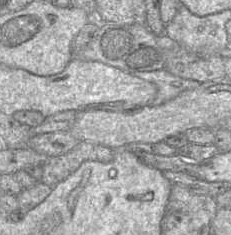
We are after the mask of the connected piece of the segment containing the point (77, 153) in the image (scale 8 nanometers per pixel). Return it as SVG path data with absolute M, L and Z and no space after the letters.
M79 142L71 151L49 157L43 163L42 183L54 188L58 183L65 180L84 161L109 162L114 157L114 150L104 145L90 142Z

